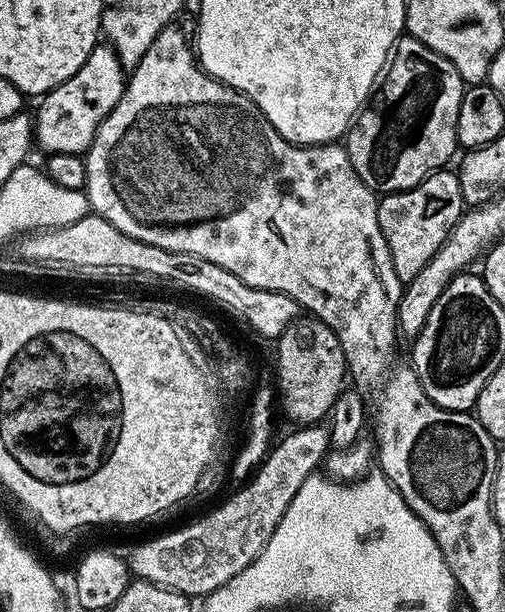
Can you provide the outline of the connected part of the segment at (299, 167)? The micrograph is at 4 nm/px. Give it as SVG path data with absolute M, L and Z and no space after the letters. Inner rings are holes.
M174 23L167 25L166 29L154 40L152 47L148 47L148 51L137 68L129 74L122 90L120 103L116 103L116 107L99 123L93 143L85 150L84 192L90 202L91 210L97 216L106 219L108 223L112 223L116 231L132 239L142 241L146 245L155 245L169 253L188 253L202 261L216 263L224 267L224 271L239 277L248 287L256 287L269 293L282 293L286 297L291 297L305 312L306 309L310 312L307 314L313 315L325 324L328 321L335 322L338 314L345 314L347 311L367 311L377 308L384 308L387 311L397 310L402 298L404 282L396 275L396 267L392 267L390 248L378 222L379 198L374 190L368 188L358 178L356 171L350 166L350 156L346 154L345 148L338 143L303 147L283 139L276 131L276 127L272 127L272 123L268 123L265 115L258 110L257 103L251 97L237 93L223 81L216 81L203 71L191 42L190 45L186 42L185 31L177 29L176 26L177 24ZM114 145L118 145L118 169L122 169L122 165L134 165L134 161L138 161L138 169L146 169L146 177L150 177L150 181L138 181L138 185L142 185L142 201L146 201L146 193L150 193L150 221L146 221L150 229L146 229L142 221L135 220L131 216L130 205L122 205L124 197L118 197L114 185L110 185L110 169L106 169L106 161L110 161L110 149L114 149Z

